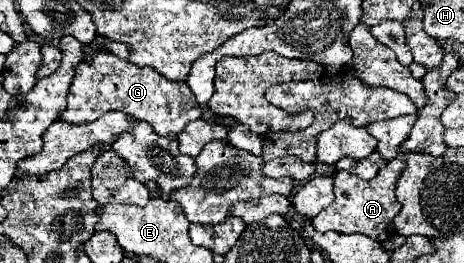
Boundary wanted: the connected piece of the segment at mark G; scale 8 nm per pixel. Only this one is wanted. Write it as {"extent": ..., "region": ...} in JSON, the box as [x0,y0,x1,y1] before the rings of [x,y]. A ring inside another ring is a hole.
{"extent":[59,50,203,138],"region":[[[99,50],[91,56],[91,62],[81,60],[75,68],[75,78],[67,96],[67,108],[59,118],[65,122],[85,124],[101,118],[109,110],[121,110],[137,120],[149,122],[153,130],[165,138],[177,138],[187,122],[203,116],[203,108],[195,102],[187,82],[167,80],[151,68],[139,68],[111,52]]]}

